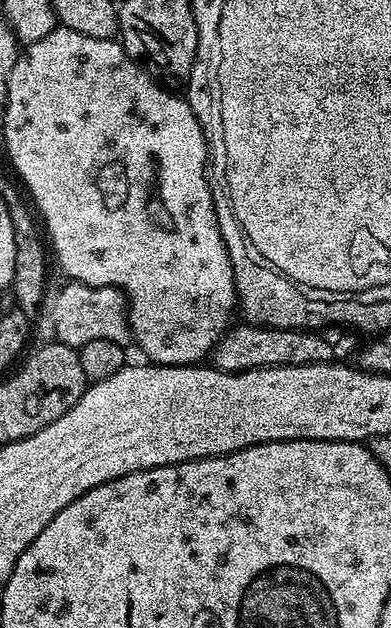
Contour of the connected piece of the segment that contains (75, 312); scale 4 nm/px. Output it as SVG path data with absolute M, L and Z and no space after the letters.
M65 282L65 285L55 292L55 334L56 343L78 350L87 346L87 342L100 340L128 345L131 340L129 300L120 288Z

